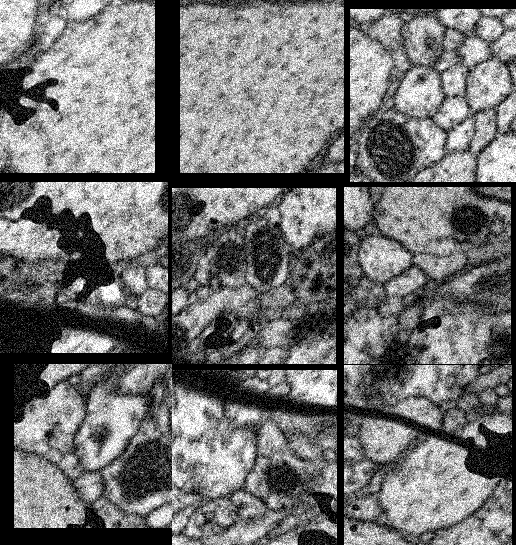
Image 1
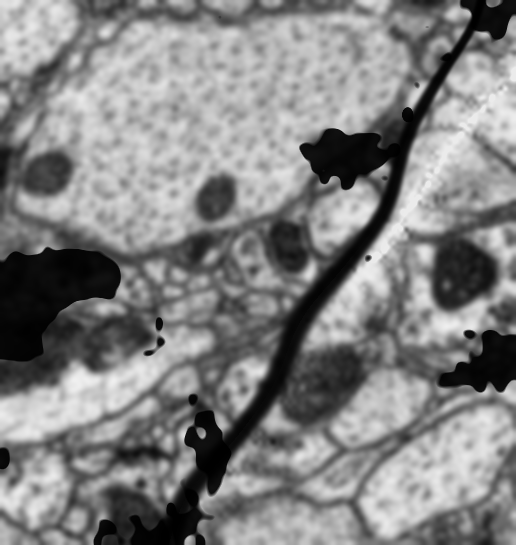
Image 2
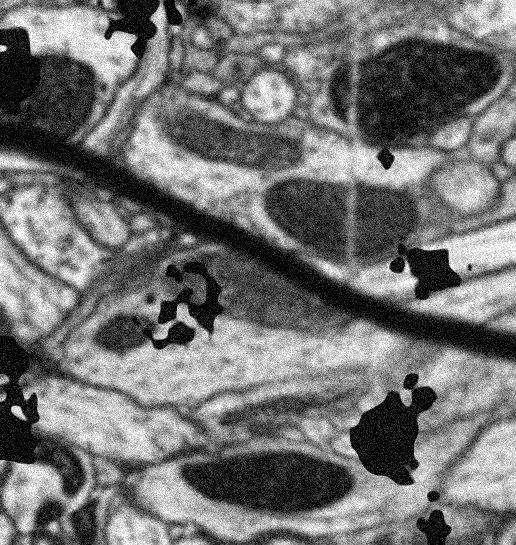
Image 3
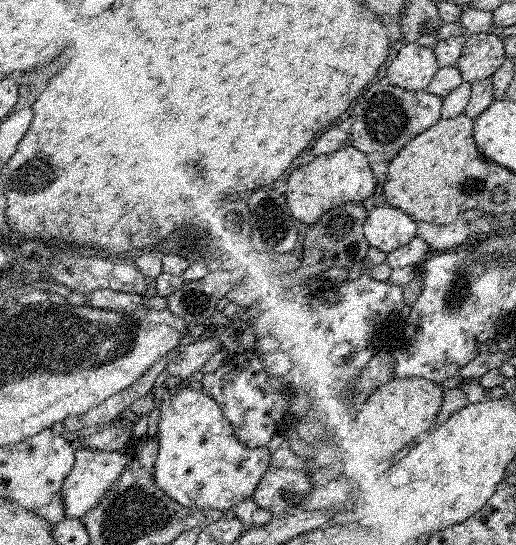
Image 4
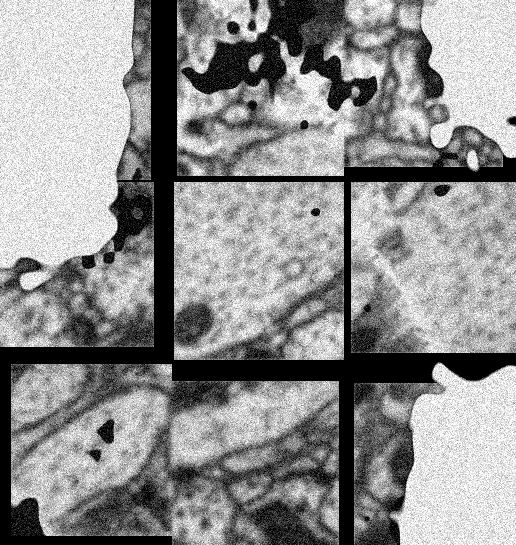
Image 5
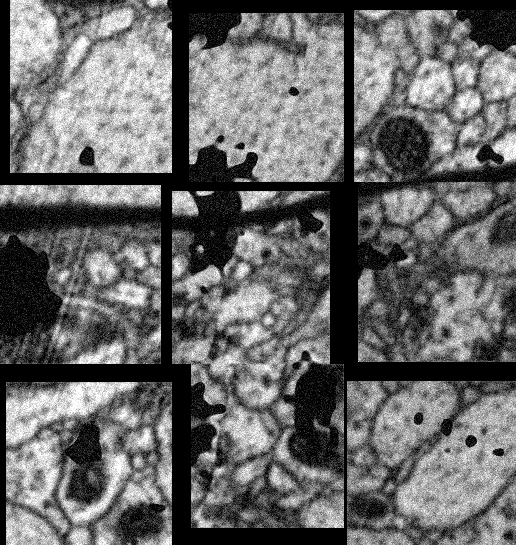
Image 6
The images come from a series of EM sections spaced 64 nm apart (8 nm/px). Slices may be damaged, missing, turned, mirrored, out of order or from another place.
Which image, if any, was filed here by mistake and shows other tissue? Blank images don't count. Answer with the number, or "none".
3

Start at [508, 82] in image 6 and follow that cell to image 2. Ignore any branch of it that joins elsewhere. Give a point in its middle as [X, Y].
[467, 76]

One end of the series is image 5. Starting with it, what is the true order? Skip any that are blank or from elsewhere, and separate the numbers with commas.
5, 2, 4, 1, 6

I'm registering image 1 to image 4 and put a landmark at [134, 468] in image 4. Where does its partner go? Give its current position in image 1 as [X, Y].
[149, 418]

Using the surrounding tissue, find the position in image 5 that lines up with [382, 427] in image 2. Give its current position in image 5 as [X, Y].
[45, 409]

